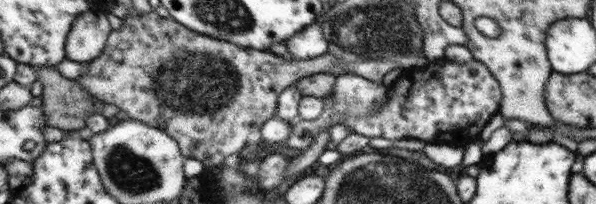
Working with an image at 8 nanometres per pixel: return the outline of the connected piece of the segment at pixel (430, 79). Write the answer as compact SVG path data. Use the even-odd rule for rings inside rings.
M446 59L435 60L425 67L403 68L403 73L388 88L388 100L380 109L374 109L367 115L338 115L334 93L324 97L322 114L313 121L299 119L292 124L292 134L286 139L293 149L307 149L321 130L327 130L334 124L343 124L351 131L369 137L381 137L389 142L403 139L415 139L425 143L446 143L453 141L465 147L477 139L477 131L501 109L502 90L498 78L480 61L469 63L449 62Z

